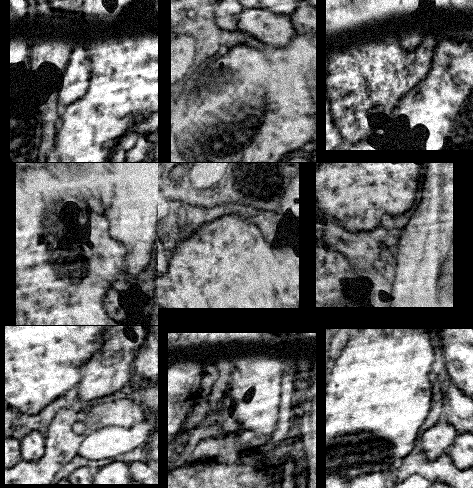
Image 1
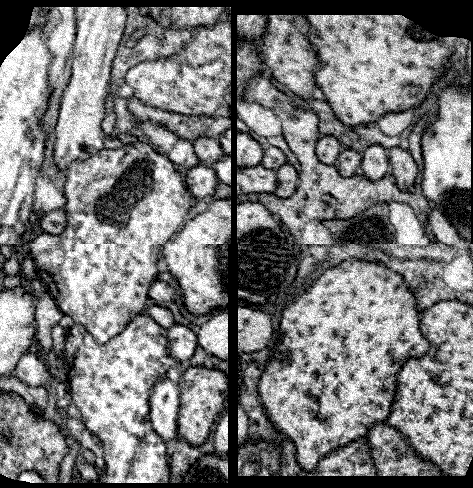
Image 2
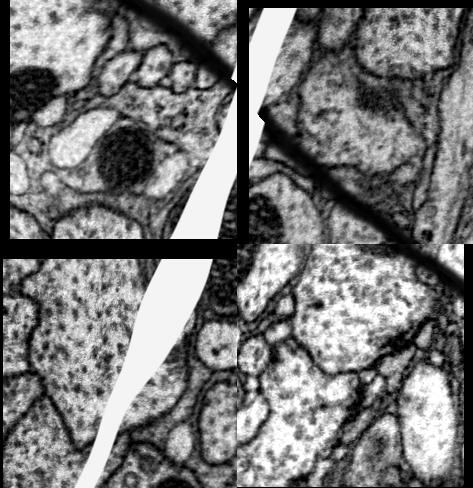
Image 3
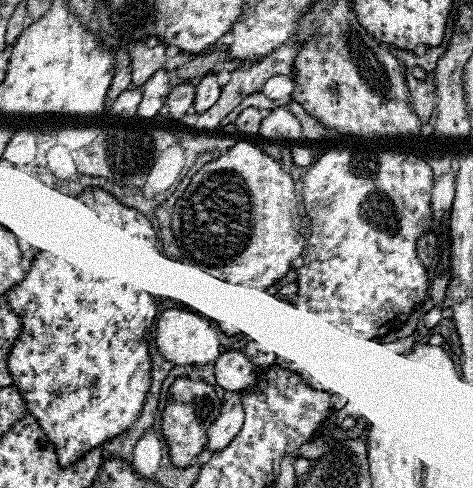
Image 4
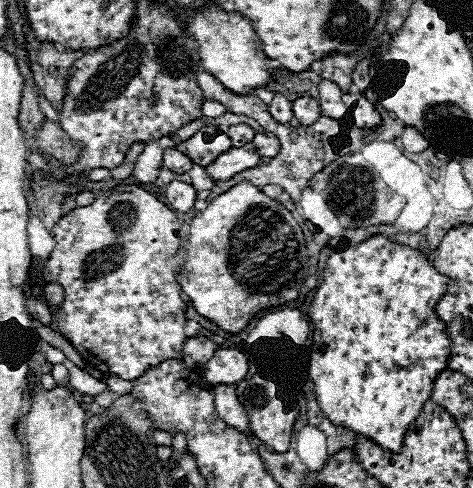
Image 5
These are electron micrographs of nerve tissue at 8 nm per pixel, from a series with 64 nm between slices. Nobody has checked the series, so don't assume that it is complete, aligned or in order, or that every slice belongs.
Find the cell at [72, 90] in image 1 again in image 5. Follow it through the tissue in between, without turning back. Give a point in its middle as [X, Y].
[227, 408]

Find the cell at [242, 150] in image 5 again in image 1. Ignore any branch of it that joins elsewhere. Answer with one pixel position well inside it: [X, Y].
[275, 32]

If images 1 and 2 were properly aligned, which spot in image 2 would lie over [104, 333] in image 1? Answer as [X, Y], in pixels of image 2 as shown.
[303, 23]

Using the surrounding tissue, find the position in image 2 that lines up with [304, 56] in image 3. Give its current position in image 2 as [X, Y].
[270, 40]

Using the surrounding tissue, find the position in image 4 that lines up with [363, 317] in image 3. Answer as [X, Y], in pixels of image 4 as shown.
[364, 299]

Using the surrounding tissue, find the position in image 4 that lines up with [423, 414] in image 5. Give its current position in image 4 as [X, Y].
[35, 432]

